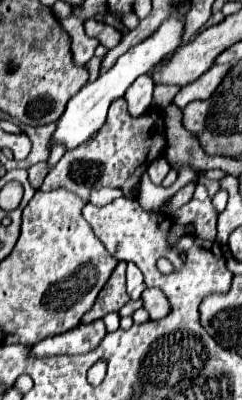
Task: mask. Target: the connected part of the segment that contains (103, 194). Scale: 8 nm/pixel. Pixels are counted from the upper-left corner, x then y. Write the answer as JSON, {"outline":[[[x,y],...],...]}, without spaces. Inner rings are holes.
{"outline":[[[93,189],[89,197],[89,202],[98,207],[102,207],[103,205],[107,205],[107,203],[110,203],[114,199],[121,196],[123,196],[123,192],[120,189]]]}

